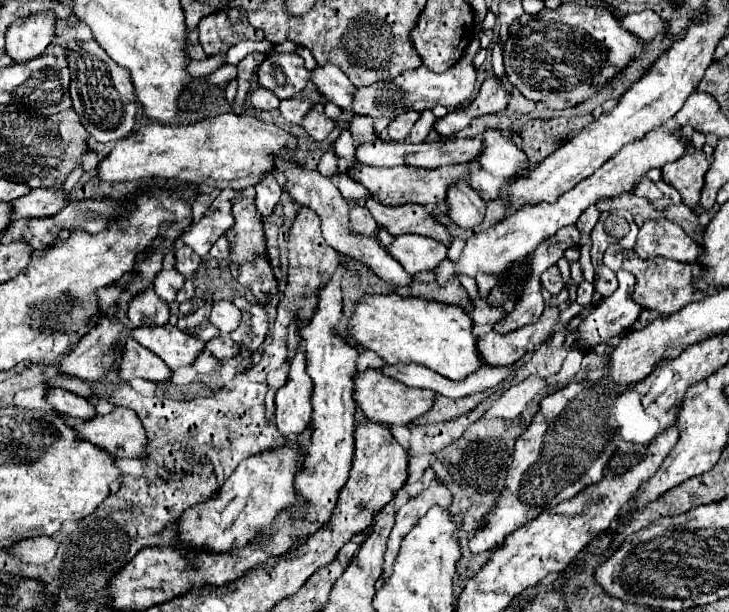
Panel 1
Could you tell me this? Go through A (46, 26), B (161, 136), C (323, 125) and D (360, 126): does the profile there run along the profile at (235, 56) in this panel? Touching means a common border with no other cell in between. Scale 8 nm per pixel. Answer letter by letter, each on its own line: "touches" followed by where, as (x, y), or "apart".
A: apart
B: apart
C: apart
D: apart

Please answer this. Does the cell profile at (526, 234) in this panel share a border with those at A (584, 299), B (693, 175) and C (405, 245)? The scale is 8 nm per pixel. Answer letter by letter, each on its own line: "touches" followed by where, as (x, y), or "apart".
A: apart
B: touches (678, 158)
C: touches (440, 263)

